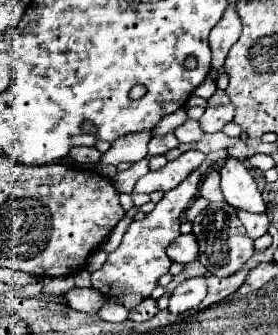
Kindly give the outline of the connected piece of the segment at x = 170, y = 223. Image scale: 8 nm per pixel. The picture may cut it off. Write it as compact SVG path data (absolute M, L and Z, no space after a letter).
M192 171L184 183L164 193L164 197L156 203L156 207L142 219L132 221L124 239L116 251L112 251L106 263L92 273L92 287L98 289L104 297L124 297L138 293L142 297L150 297L158 279L168 273L172 261L166 255L166 247L180 235L180 217L184 209L190 205L200 185L200 171Z

